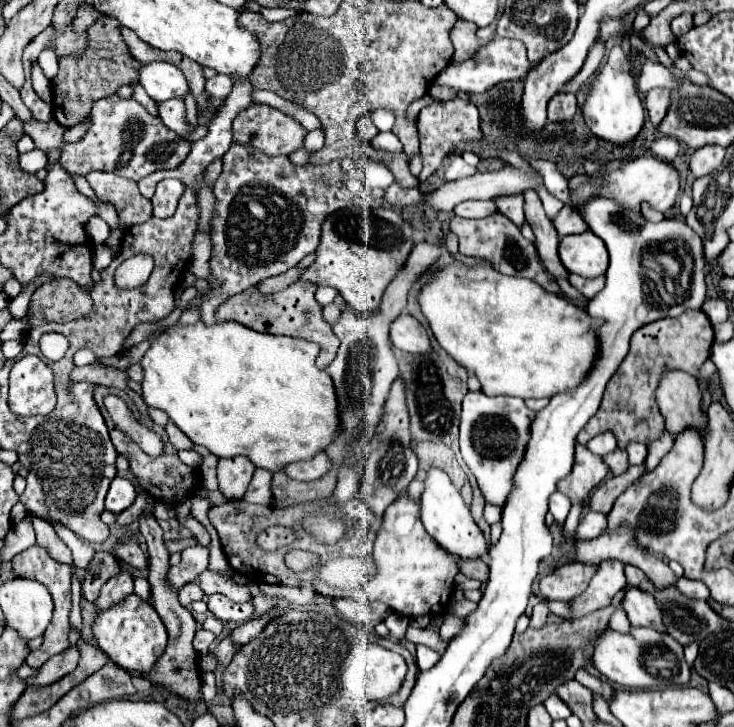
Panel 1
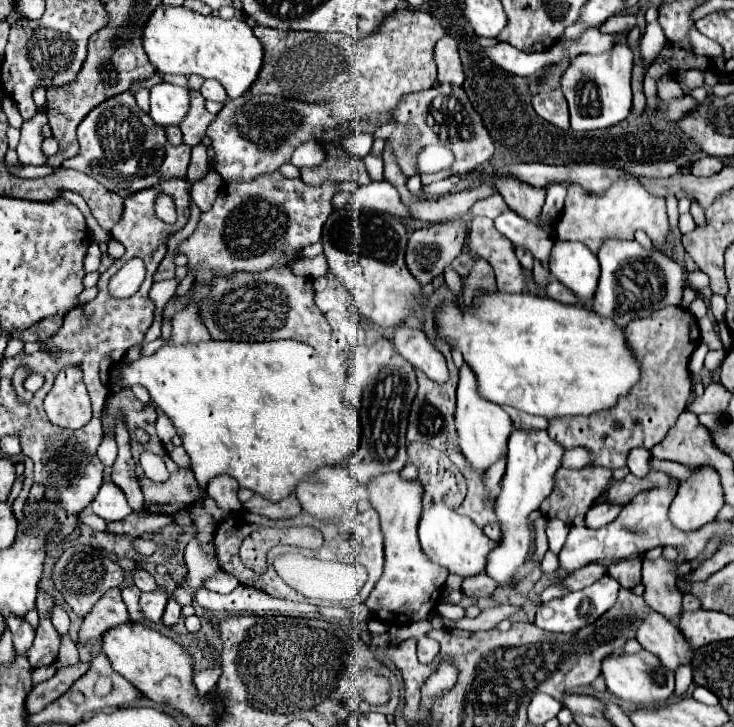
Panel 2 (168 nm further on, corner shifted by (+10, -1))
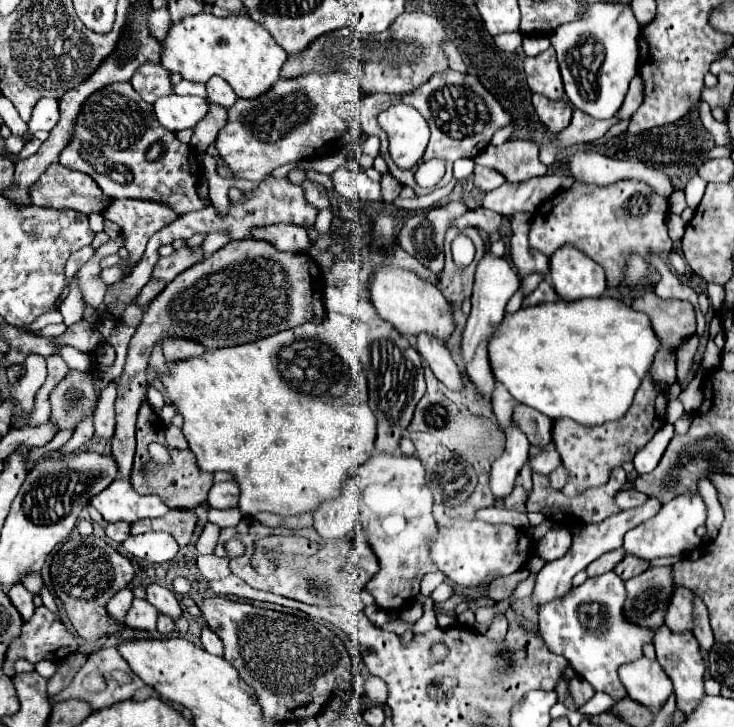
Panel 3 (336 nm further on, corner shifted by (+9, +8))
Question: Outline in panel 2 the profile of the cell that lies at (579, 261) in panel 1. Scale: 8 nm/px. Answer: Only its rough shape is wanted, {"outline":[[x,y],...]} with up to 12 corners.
{"outline":[[556,240],[550,272],[590,300],[600,264],[586,244]]}

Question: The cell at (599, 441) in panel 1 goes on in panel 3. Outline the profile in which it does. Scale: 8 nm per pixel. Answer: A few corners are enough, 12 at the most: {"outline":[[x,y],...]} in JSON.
{"outline":[[537,453],[529,457],[531,473],[549,475],[561,465],[561,457]]}

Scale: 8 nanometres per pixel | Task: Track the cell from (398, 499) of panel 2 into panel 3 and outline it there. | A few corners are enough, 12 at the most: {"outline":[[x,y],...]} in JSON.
{"outline":[[373,453],[361,539],[379,571],[367,591],[401,611],[437,571],[433,495],[415,455]]}

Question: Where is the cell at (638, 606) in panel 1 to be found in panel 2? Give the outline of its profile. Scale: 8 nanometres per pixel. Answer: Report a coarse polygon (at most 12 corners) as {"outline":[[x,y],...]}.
{"outline":[[654,610],[636,640],[670,670],[692,660],[680,630]]}

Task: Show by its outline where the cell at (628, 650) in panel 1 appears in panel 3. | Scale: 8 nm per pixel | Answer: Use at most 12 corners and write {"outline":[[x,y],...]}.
{"outline":[[641,657],[619,669],[627,695],[661,709],[673,683],[657,661]]}

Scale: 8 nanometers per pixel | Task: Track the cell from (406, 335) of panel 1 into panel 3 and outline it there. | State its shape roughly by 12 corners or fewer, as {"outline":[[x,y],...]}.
{"outline":[[431,335],[417,337],[417,351],[447,389],[465,383],[449,349]]}

